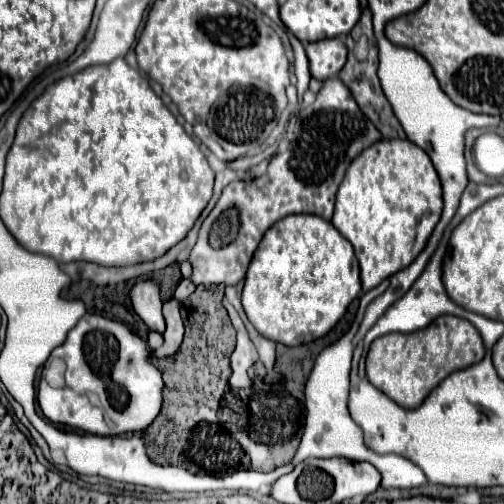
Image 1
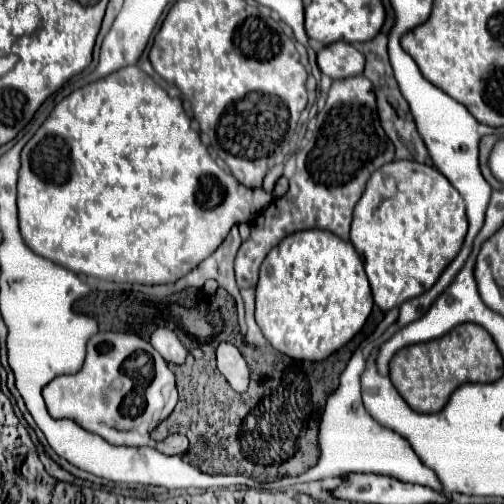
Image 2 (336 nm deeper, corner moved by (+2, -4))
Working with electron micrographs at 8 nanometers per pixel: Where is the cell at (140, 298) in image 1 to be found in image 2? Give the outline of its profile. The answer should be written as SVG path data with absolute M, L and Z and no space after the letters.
M157 327L151 335L151 345L169 363L183 363L185 357L187 357L187 349L181 345L179 337L169 327Z

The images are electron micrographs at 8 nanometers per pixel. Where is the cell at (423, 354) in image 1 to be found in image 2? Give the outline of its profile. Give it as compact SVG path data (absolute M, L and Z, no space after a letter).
M463 323L447 335L407 345L399 349L389 363L389 377L405 403L419 413L437 413L447 403L449 395L463 383L491 383L503 375L503 357L493 337L477 323Z

